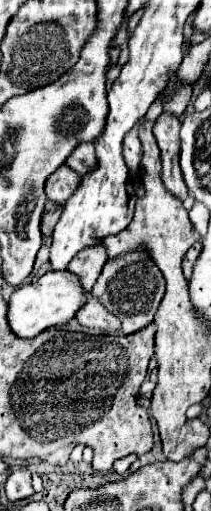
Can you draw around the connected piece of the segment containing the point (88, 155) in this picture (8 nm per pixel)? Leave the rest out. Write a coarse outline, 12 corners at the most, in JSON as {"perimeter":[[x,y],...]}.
{"perimeter":[[81,142],[65,164],[77,174],[97,164],[93,144]]}

